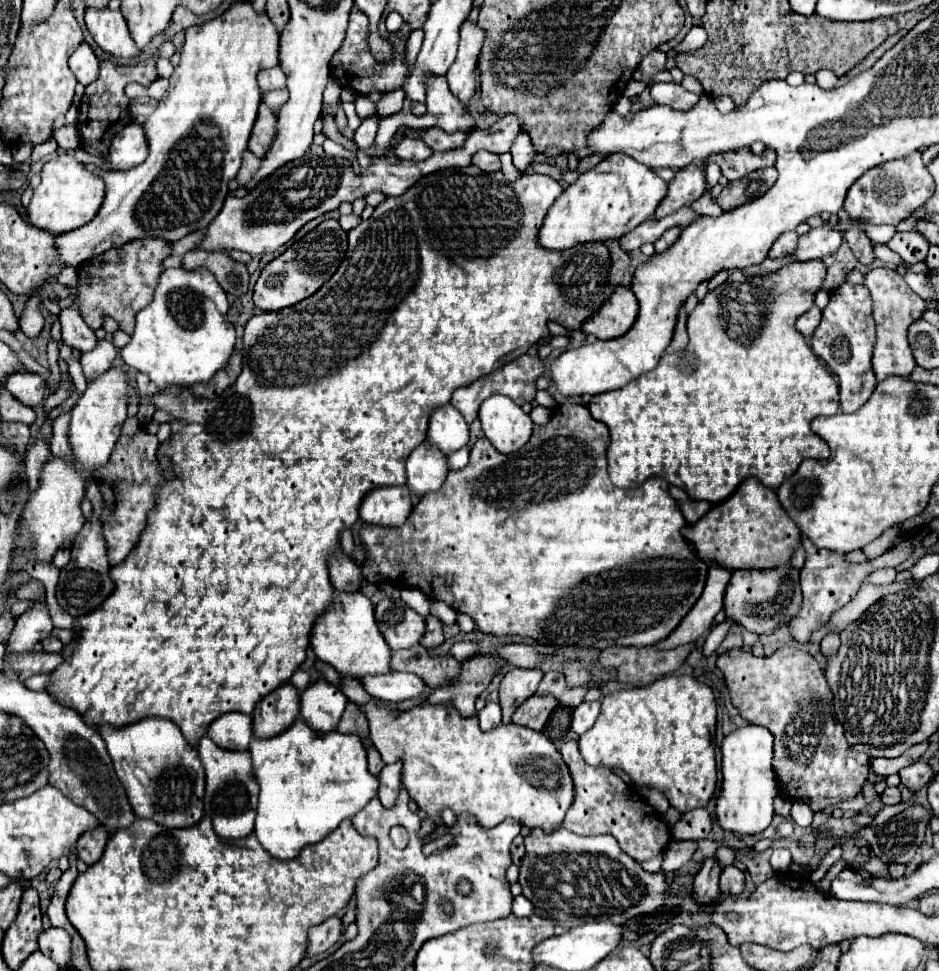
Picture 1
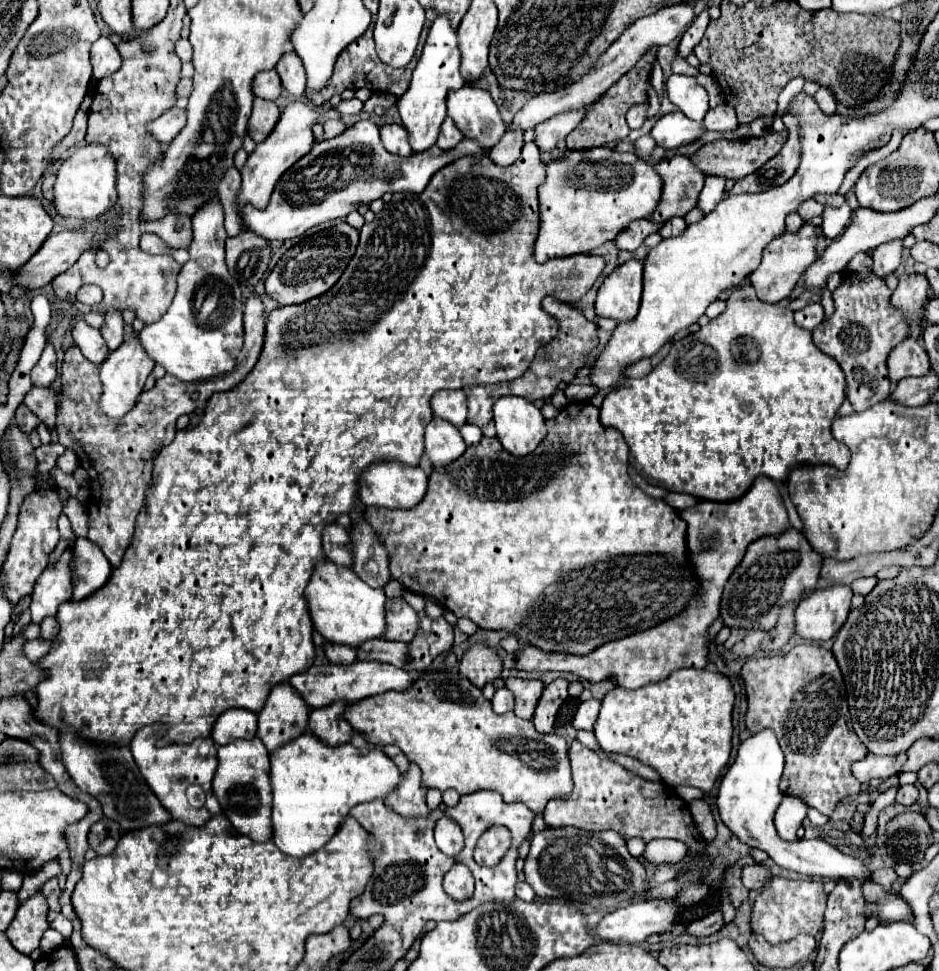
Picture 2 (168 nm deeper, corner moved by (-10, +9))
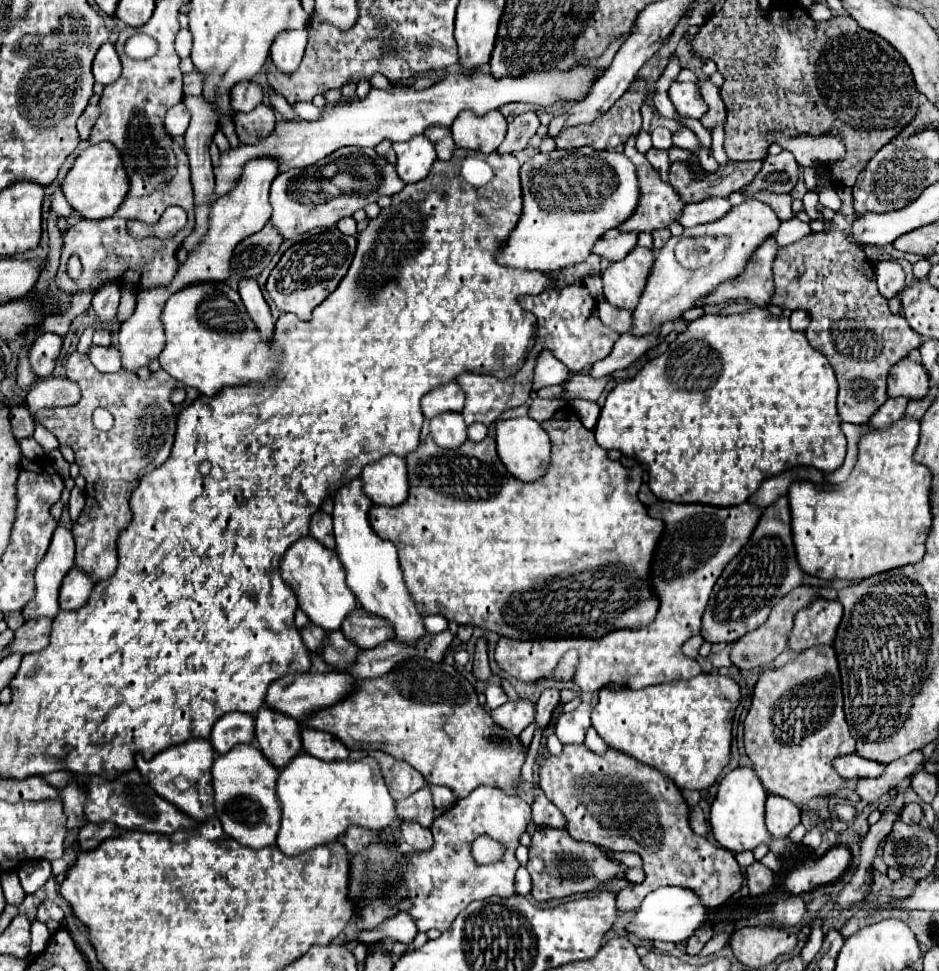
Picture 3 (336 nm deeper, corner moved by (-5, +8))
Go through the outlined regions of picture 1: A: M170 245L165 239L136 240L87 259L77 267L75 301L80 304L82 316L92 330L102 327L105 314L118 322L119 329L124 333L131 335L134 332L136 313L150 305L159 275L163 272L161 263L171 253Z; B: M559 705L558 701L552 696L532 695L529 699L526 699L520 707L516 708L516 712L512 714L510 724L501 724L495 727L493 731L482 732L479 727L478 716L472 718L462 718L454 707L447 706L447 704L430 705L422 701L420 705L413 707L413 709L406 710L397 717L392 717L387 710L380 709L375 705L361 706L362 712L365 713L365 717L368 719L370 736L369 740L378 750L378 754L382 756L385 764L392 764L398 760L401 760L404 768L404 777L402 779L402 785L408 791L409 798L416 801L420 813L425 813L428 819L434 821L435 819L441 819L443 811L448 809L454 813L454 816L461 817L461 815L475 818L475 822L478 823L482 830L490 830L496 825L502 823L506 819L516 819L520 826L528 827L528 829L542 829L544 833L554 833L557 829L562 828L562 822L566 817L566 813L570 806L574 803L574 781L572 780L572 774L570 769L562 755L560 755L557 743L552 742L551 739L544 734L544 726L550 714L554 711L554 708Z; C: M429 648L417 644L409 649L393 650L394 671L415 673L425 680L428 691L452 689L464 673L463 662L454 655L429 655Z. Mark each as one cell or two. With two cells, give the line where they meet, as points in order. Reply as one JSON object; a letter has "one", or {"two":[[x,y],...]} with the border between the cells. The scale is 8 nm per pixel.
{"A":"one","B":{"two":[[511,722],[527,728],[542,732]]},"C":"one"}

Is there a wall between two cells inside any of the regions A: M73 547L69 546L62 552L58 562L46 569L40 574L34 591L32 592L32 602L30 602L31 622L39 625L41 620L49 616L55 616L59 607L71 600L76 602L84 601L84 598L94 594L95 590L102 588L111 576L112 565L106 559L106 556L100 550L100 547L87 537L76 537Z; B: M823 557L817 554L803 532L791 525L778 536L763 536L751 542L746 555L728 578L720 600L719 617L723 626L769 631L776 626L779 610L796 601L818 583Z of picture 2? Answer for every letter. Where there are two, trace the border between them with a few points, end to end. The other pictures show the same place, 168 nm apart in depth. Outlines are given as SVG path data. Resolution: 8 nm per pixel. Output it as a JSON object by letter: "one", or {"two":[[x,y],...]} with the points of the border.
{"A":{"two":[[73,547],[72,557],[69,562],[70,583],[72,587],[71,599]]},"B":"one"}

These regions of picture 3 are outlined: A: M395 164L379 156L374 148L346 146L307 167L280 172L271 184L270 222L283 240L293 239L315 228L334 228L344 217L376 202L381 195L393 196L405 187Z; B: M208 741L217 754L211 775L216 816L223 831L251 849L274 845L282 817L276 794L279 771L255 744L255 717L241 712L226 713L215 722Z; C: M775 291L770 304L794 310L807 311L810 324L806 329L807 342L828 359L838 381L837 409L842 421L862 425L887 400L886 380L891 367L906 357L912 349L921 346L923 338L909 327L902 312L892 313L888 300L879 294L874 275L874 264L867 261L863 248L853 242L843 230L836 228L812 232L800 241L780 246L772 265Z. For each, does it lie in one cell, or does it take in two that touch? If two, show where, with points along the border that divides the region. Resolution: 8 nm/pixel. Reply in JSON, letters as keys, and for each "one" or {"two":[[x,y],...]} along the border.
{"A":"one","B":{"two":[[254,742],[234,744],[226,752],[217,755]]},"C":"one"}

